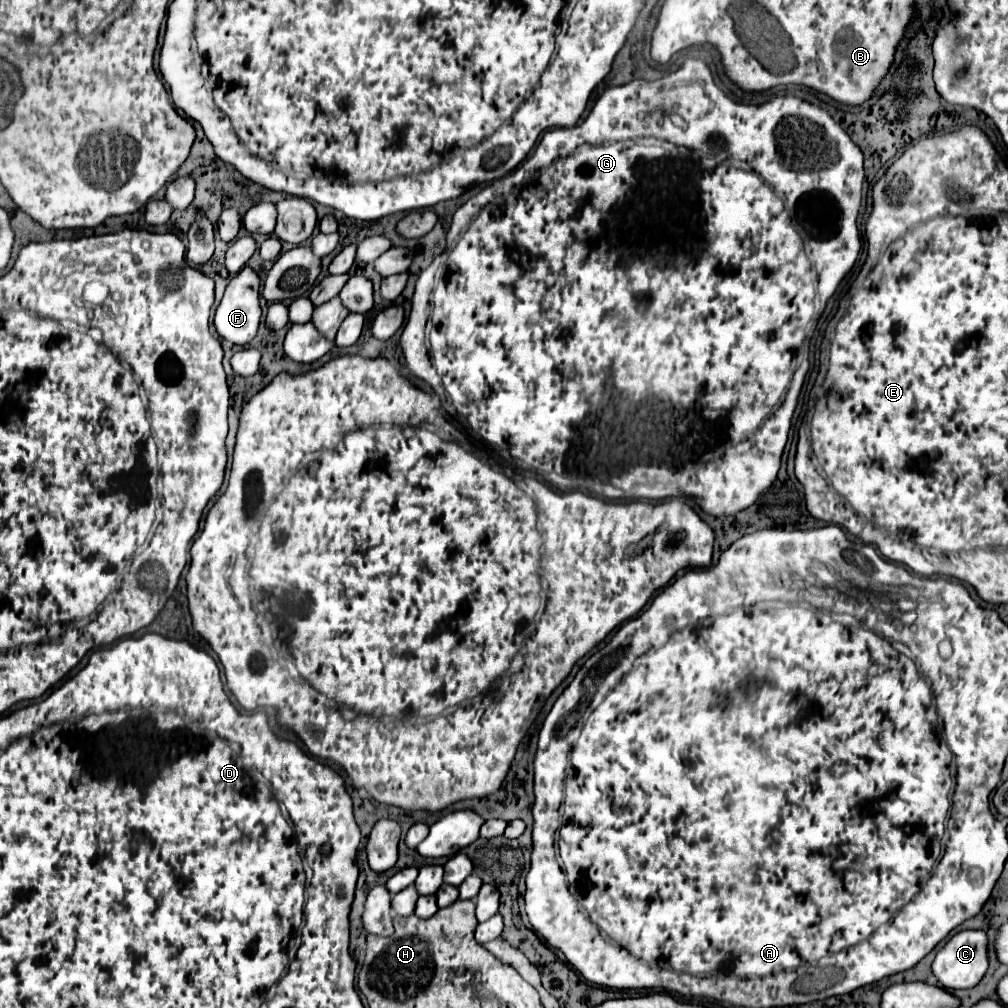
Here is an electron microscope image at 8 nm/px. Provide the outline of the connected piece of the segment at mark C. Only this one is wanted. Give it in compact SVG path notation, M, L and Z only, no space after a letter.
M962 930L954 934L938 952L932 962L932 972L940 986L946 990L974 988L986 968L986 934L982 930Z

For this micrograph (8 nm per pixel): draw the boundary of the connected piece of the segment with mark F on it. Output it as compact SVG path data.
M244 266L234 278L232 282L226 286L226 292L224 292L224 298L220 302L220 306L216 308L216 316L214 316L214 326L216 326L216 332L220 334L220 338L232 342L232 344L238 344L238 346L244 346L248 342L254 340L256 332L258 332L258 322L260 322L260 298L258 298L258 286L260 286L260 280L256 276L256 272L248 266Z

